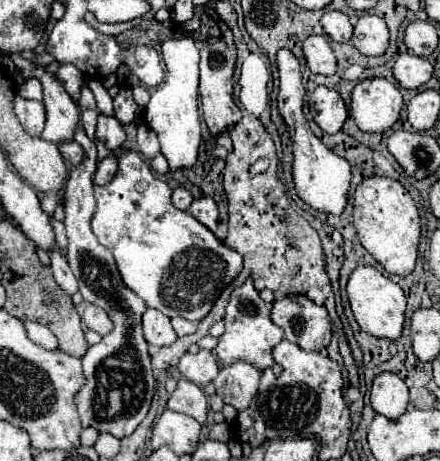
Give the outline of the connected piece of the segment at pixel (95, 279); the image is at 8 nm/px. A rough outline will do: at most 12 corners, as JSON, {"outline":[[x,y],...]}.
{"outline":[[97,147],[63,193],[67,261],[113,331],[83,355],[81,427],[117,439],[155,393],[145,303],[91,231]]}

